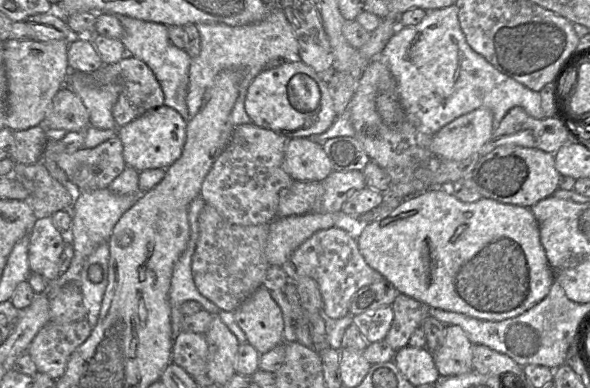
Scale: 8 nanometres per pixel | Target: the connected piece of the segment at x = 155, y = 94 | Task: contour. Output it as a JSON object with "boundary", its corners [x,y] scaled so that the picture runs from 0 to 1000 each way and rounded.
{"boundary":[[[214,139],[203,157],[175,168],[168,180],[144,193],[159,216],[200,214],[205,224],[190,296],[200,327],[207,327],[251,286],[278,271],[278,242],[259,183],[241,155]]]}

